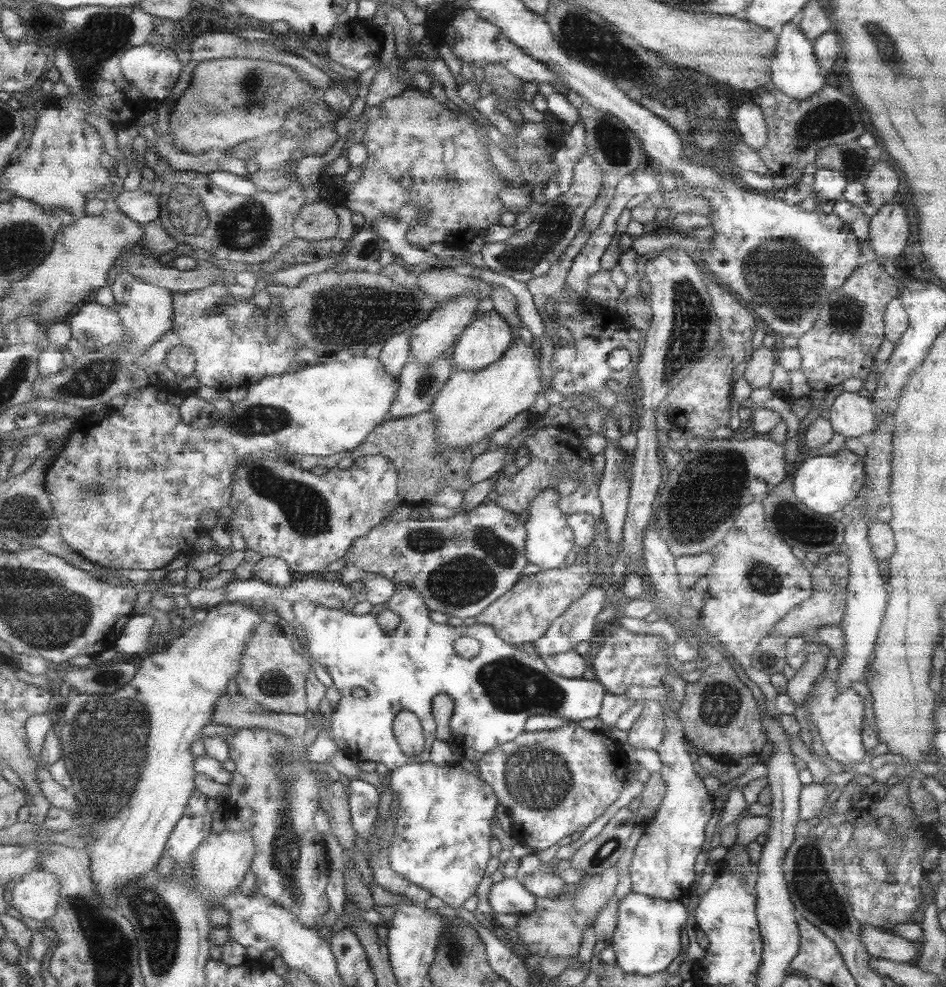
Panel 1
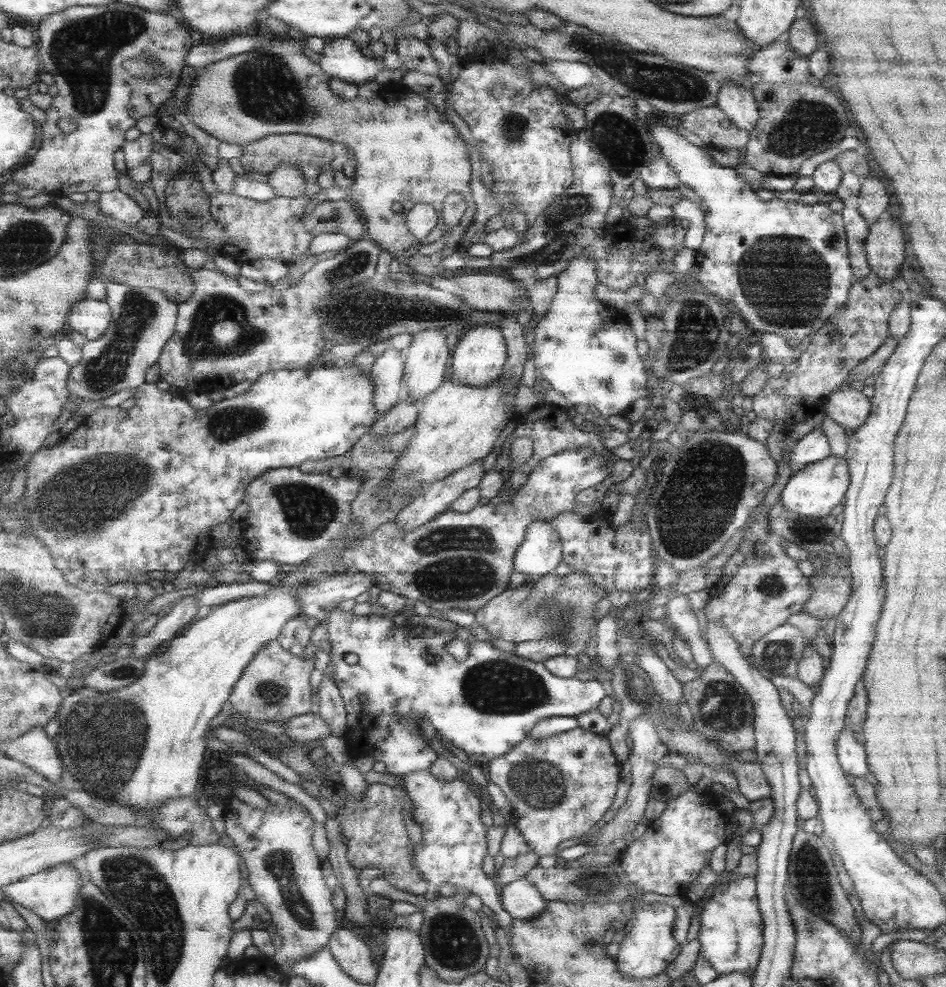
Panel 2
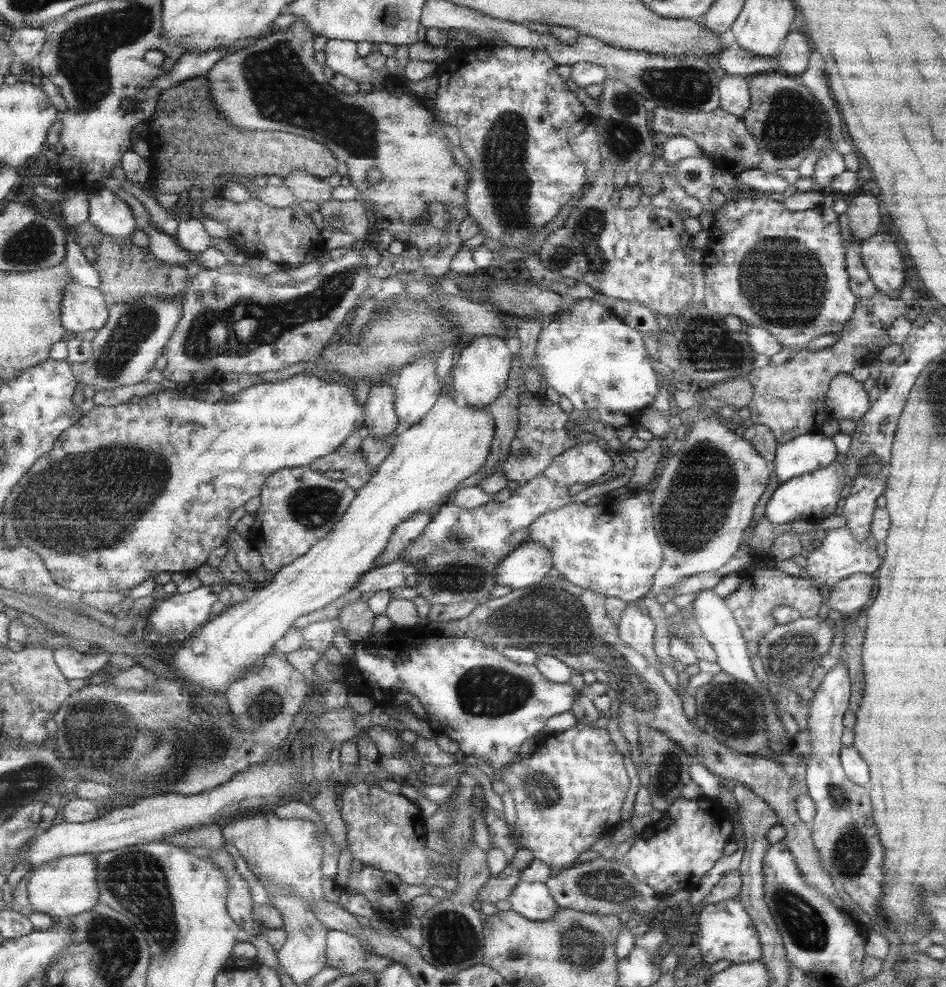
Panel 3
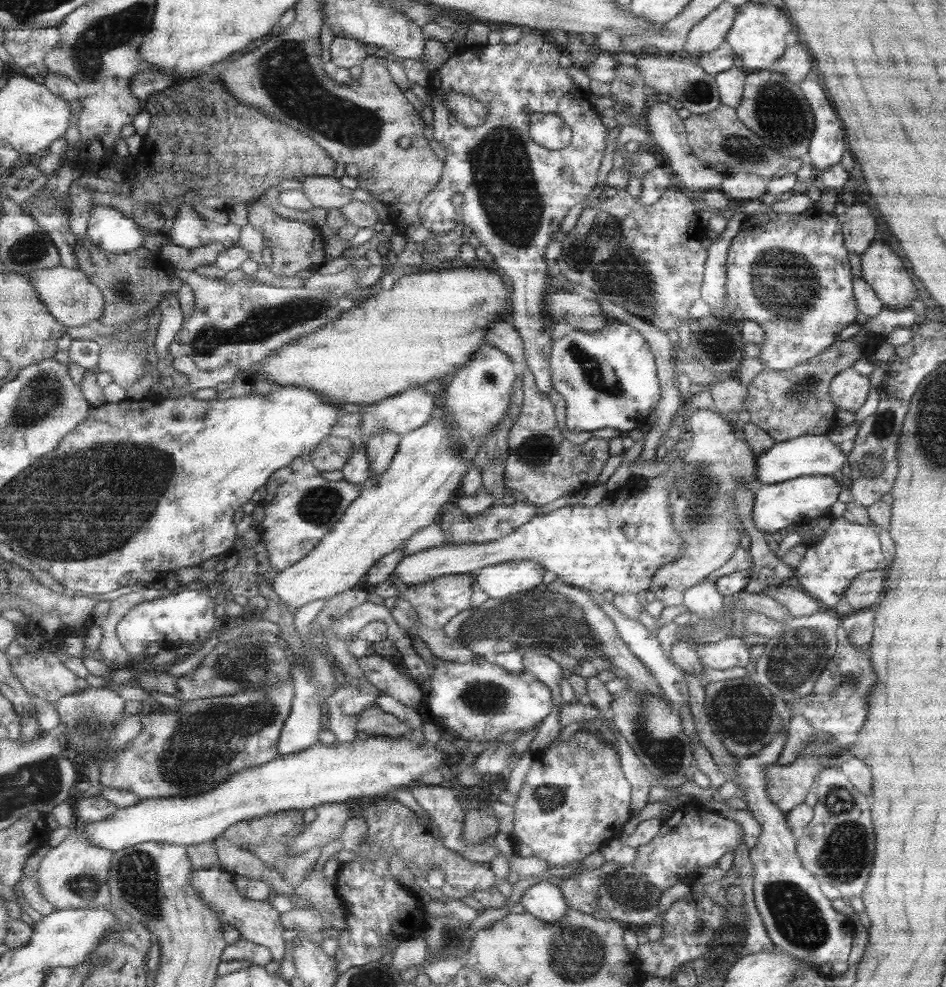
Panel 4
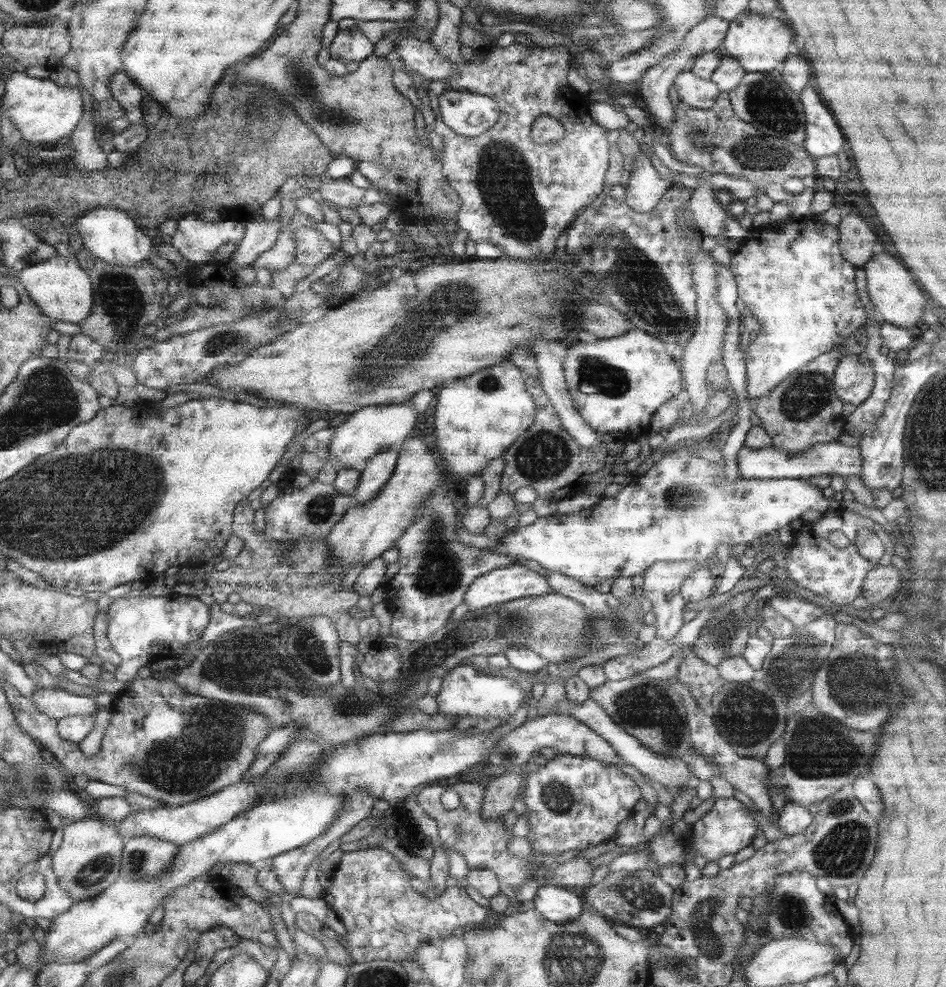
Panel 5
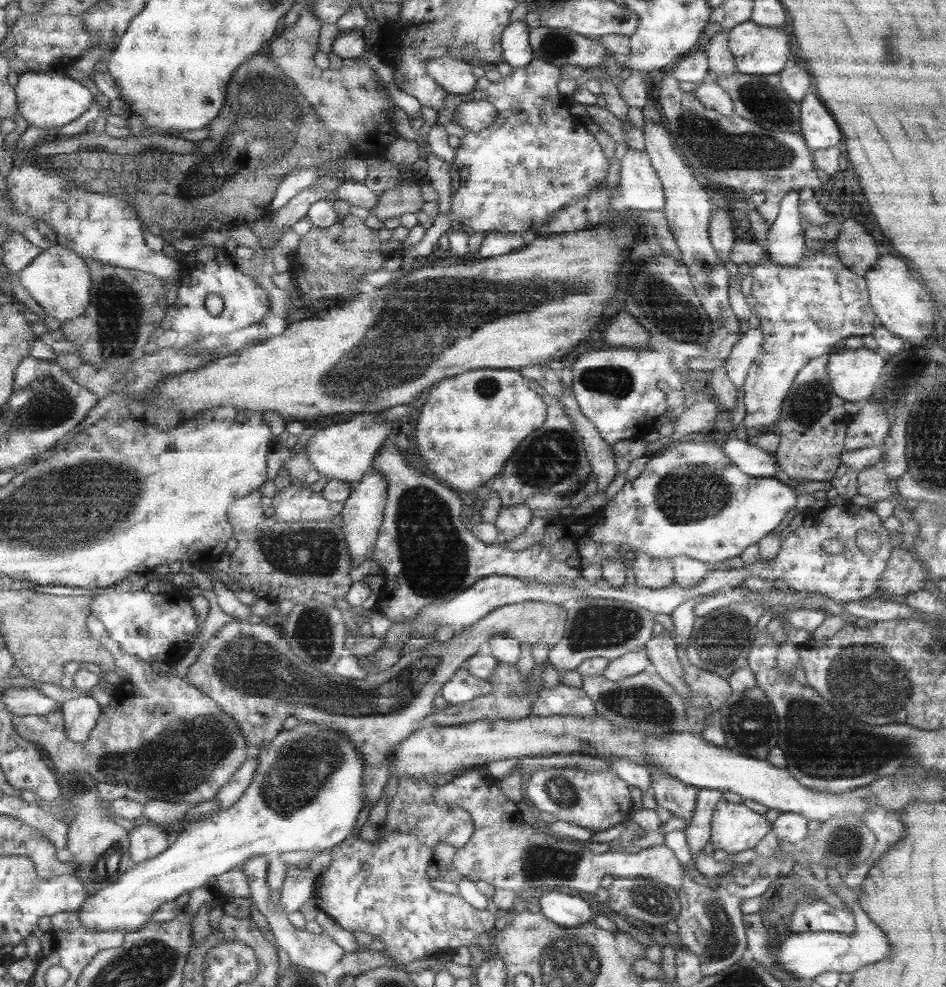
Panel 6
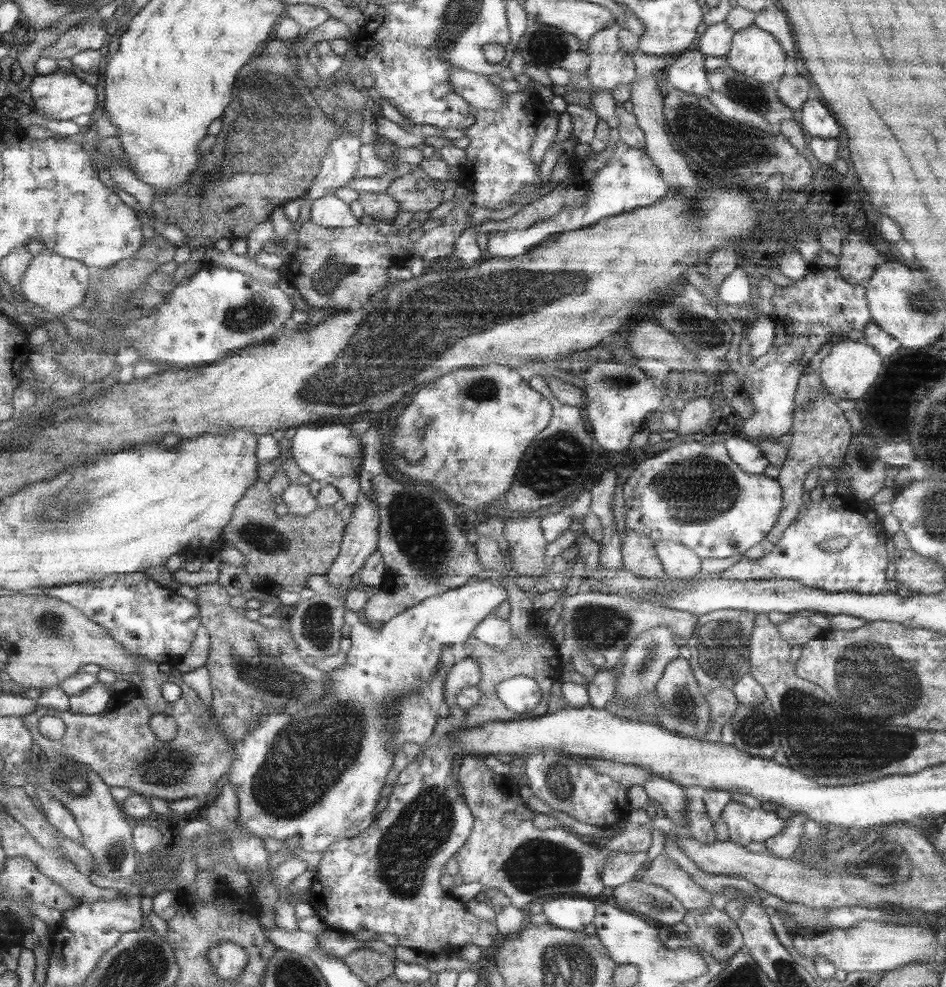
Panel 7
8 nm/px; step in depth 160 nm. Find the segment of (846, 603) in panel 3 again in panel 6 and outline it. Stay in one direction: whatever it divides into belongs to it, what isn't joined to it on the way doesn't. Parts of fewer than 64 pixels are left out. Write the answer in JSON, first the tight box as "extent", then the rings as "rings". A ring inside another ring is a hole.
{"extent":[876,544,927,598],"rings":[[[904,544],[891,549],[885,568],[878,580],[876,597],[894,598],[923,590],[927,572],[921,563],[913,559]]]}

